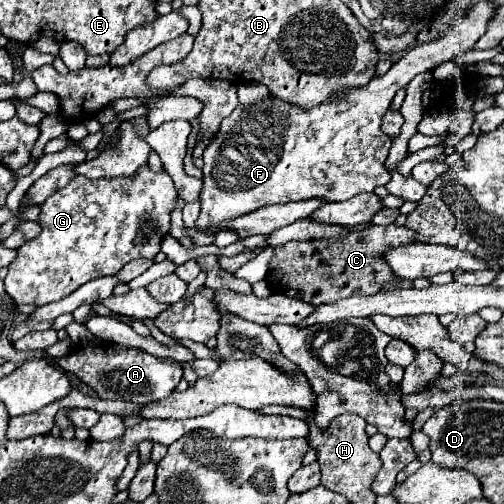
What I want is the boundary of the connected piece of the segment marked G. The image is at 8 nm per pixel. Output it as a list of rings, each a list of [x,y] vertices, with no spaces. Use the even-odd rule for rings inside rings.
[[[148,164],[140,166],[132,178],[120,176],[112,180],[88,180],[84,176],[74,176],[68,186],[54,192],[42,206],[38,224],[42,232],[22,244],[17,250],[17,256],[8,266],[8,273],[4,279],[6,292],[15,304],[34,304],[34,292],[38,294],[36,306],[44,306],[48,302],[56,302],[68,294],[72,294],[78,286],[102,278],[114,276],[122,270],[124,264],[136,258],[154,258],[160,252],[160,242],[170,232],[170,212],[178,206],[176,204],[176,188],[166,170],[150,170]]]

